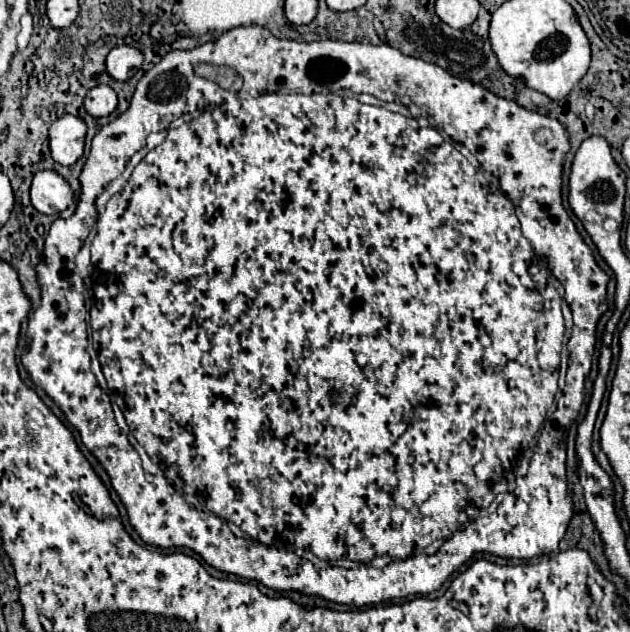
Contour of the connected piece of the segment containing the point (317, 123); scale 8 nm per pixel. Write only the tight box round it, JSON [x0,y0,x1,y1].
[21,26,609,606]

